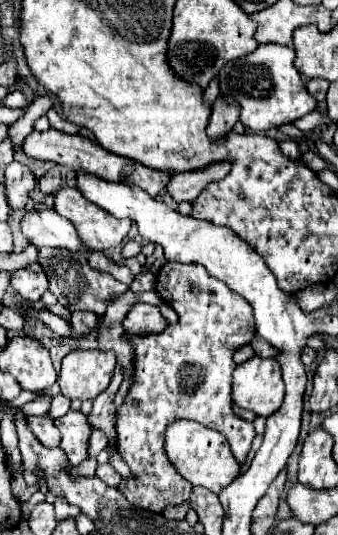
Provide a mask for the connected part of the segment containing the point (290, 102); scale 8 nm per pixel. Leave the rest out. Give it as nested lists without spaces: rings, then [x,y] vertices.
[[[258,45],[256,51],[228,61],[220,73],[220,93],[226,103],[240,105],[240,121],[254,129],[266,131],[284,123],[292,123],[316,107],[314,97],[306,91],[306,85],[300,79],[300,73],[292,65],[294,49],[284,45]]]

